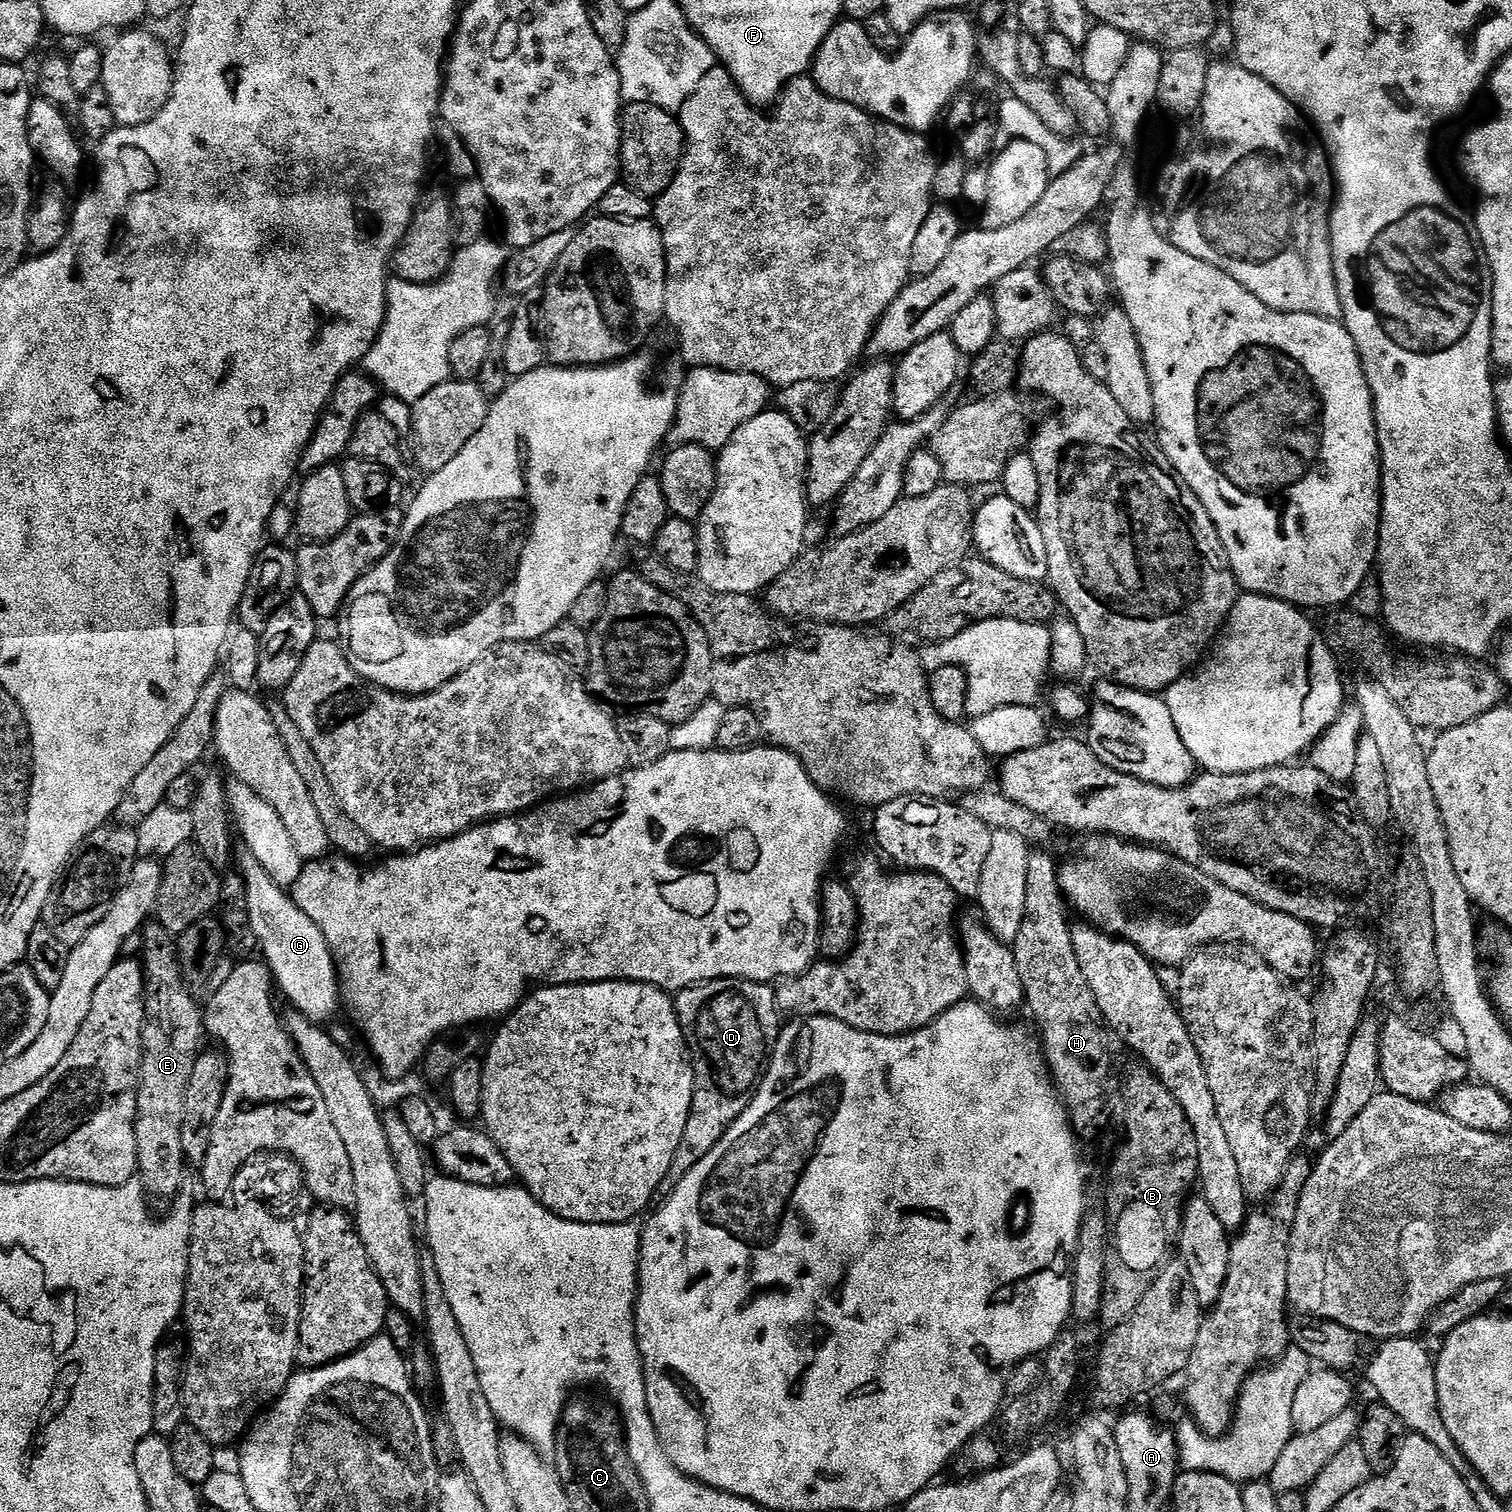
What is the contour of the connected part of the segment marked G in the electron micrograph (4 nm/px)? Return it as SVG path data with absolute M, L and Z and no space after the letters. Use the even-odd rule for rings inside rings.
M245 846L237 847L234 852L234 864L240 877L246 882L246 906L250 910L250 927L256 936L259 955L272 972L275 987L279 991L280 988L284 991L285 998L292 1003L291 1007L295 1011L307 1016L313 1022L326 1022L324 1020L330 1019L335 1014L336 1007L338 1009L341 1007L342 1001L336 962L332 959L332 952L328 948L322 930L318 930L316 923L293 902L291 895L280 888L278 882L270 878L270 874L266 874L266 866L262 866L262 862L254 858L251 850Z

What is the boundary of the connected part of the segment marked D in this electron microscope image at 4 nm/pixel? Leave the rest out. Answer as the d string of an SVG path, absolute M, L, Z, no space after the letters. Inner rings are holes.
M709 980L707 984L694 984L691 988L683 988L675 993L676 1013L684 1036L688 1040L688 1050L692 1054L692 1065L696 1075L694 1098L690 1118L686 1122L686 1130L682 1130L682 1142L674 1154L674 1162L660 1183L659 1195L671 1197L672 1191L722 1142L722 1134L730 1130L730 1126L750 1106L760 1088L760 1082L768 1070L768 1061L782 1031L782 1016L776 1006L776 988L772 984L759 984L753 980Z

